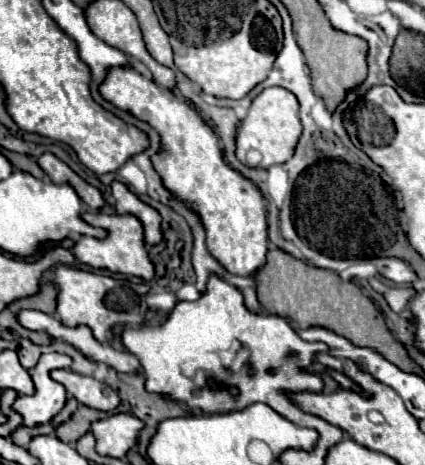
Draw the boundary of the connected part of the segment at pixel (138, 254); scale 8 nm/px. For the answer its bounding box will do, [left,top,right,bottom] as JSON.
[72,212,154,280]

